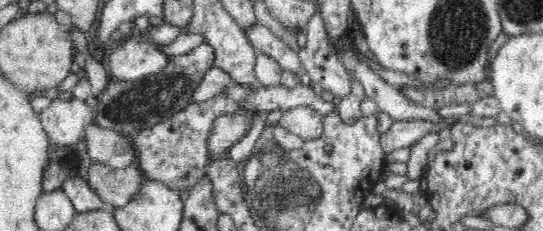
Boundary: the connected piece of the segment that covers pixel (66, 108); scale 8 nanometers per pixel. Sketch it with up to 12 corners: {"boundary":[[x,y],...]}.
{"boundary":[[52,100],[38,114],[52,144],[69,148],[94,122],[94,101]]}

